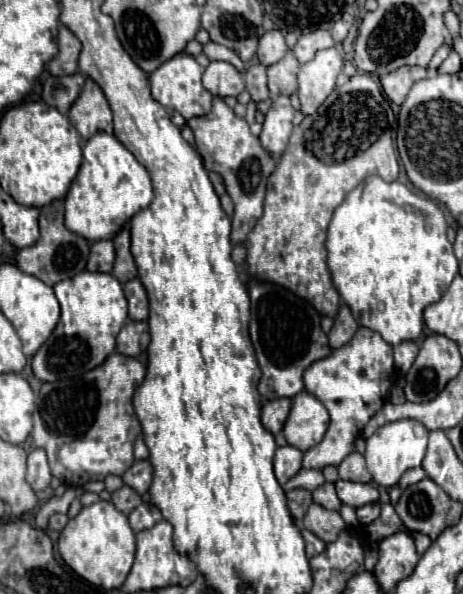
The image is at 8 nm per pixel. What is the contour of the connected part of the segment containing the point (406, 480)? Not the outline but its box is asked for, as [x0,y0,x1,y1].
[399,467,425,489]

